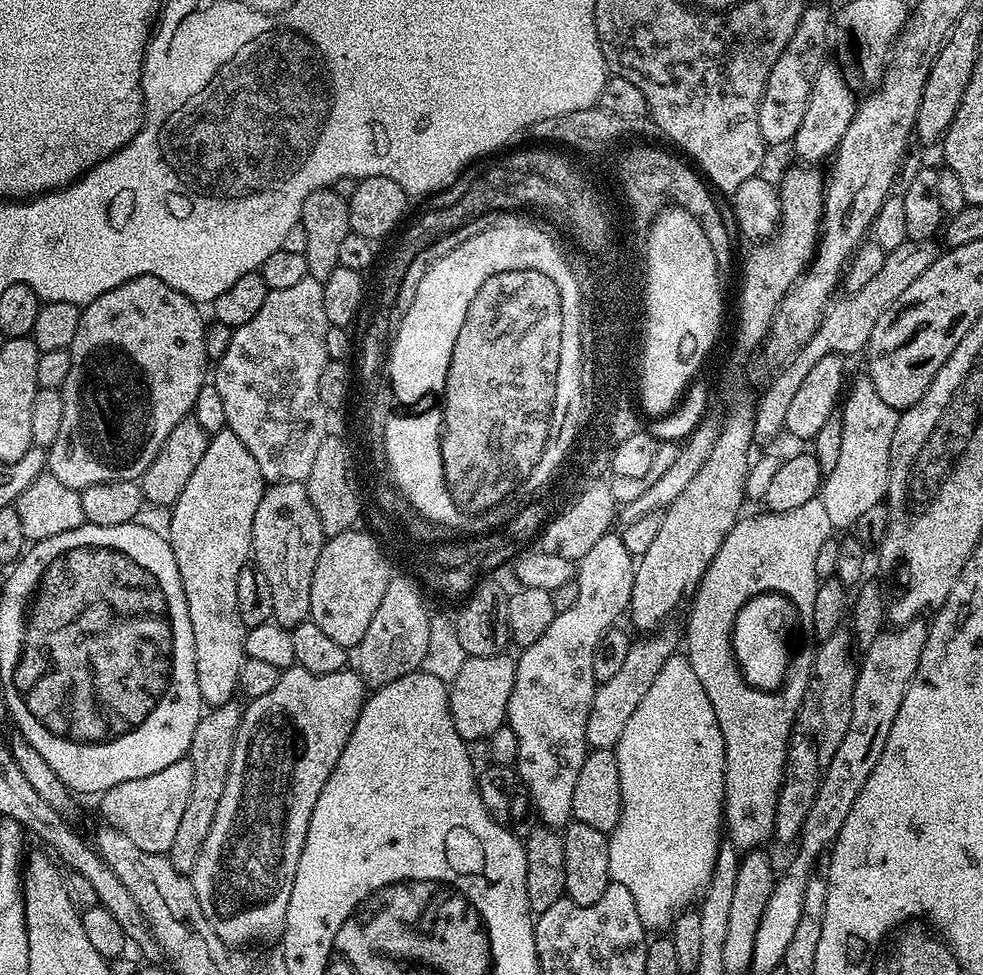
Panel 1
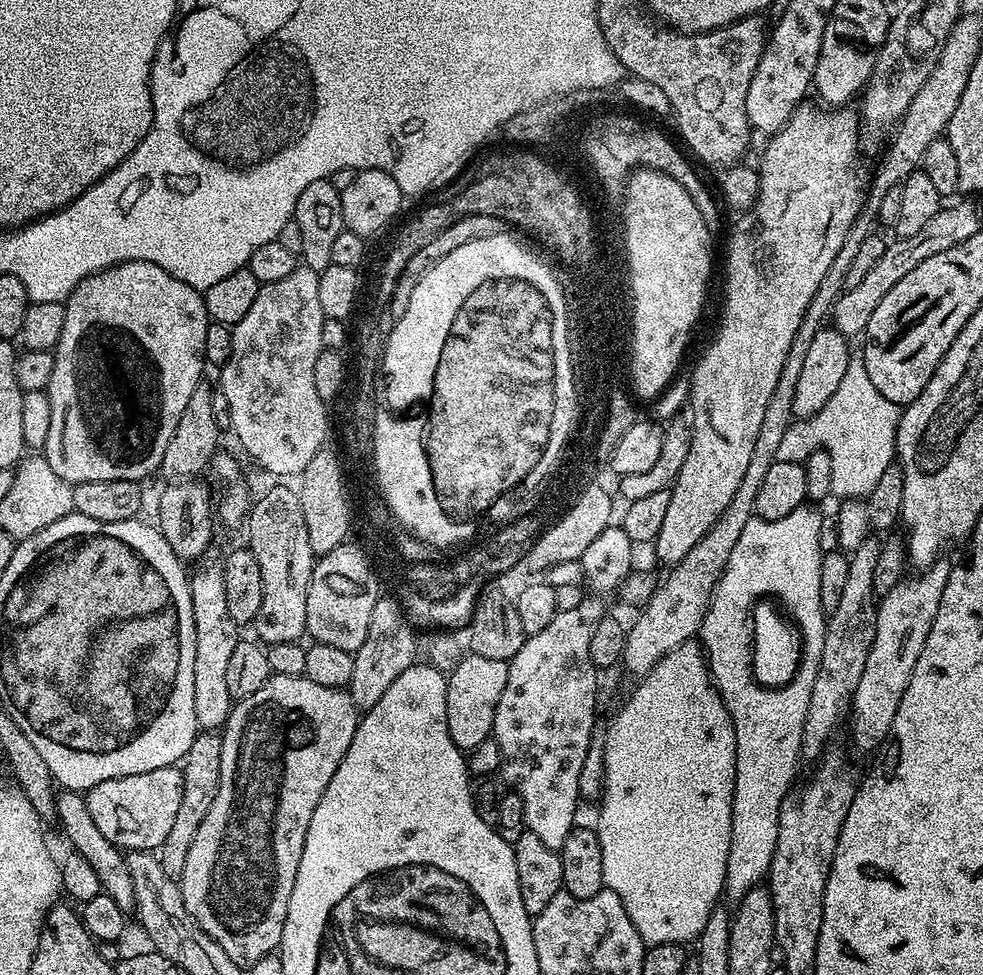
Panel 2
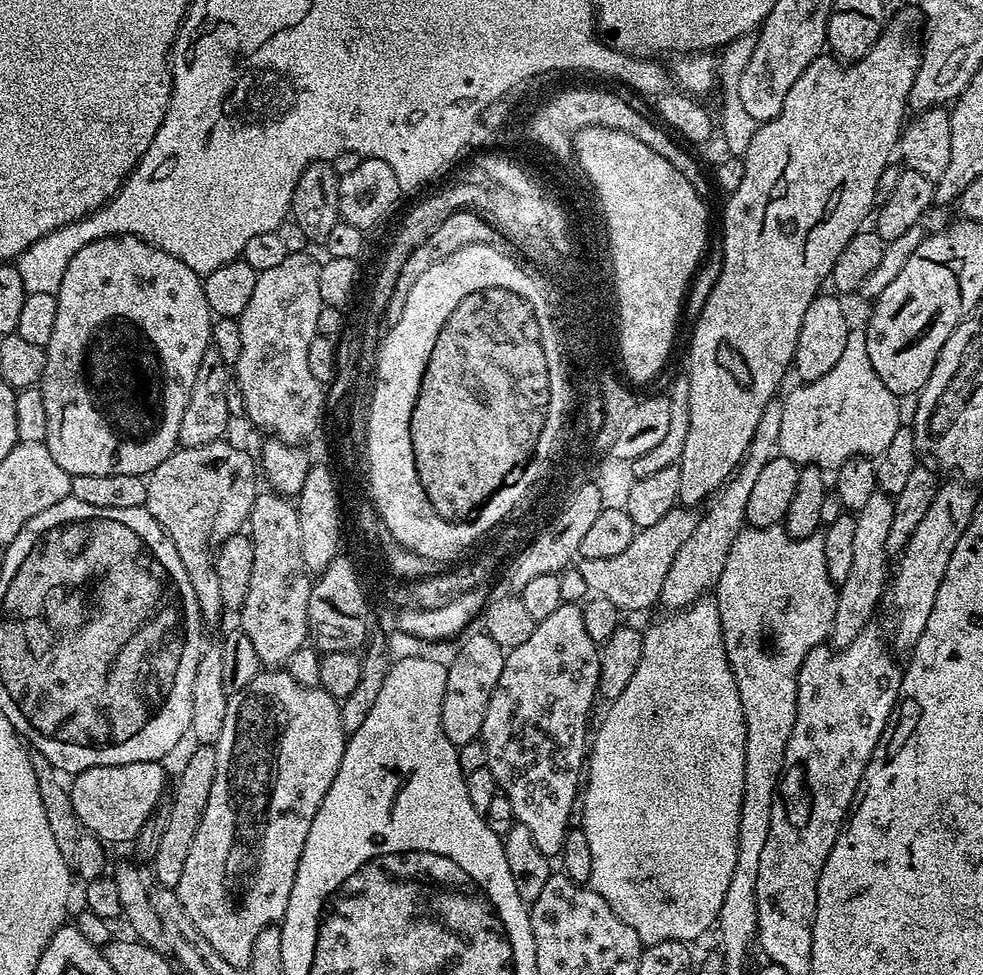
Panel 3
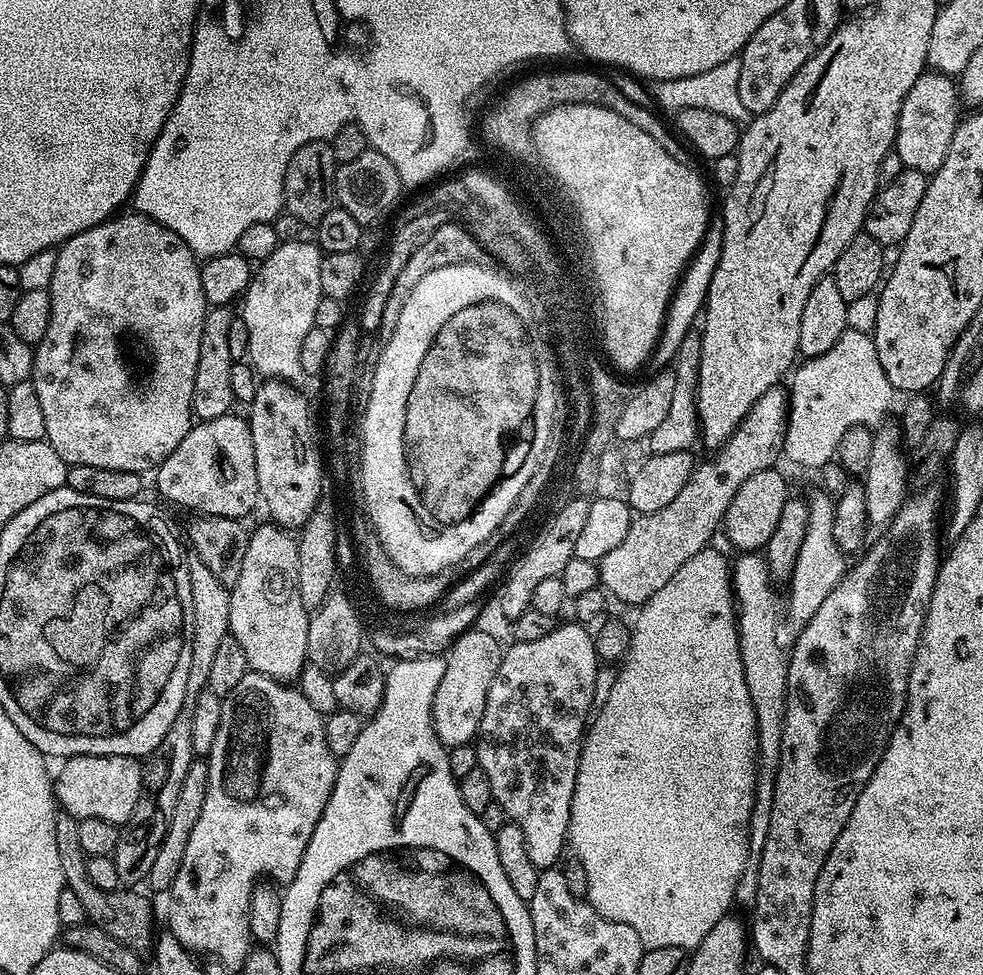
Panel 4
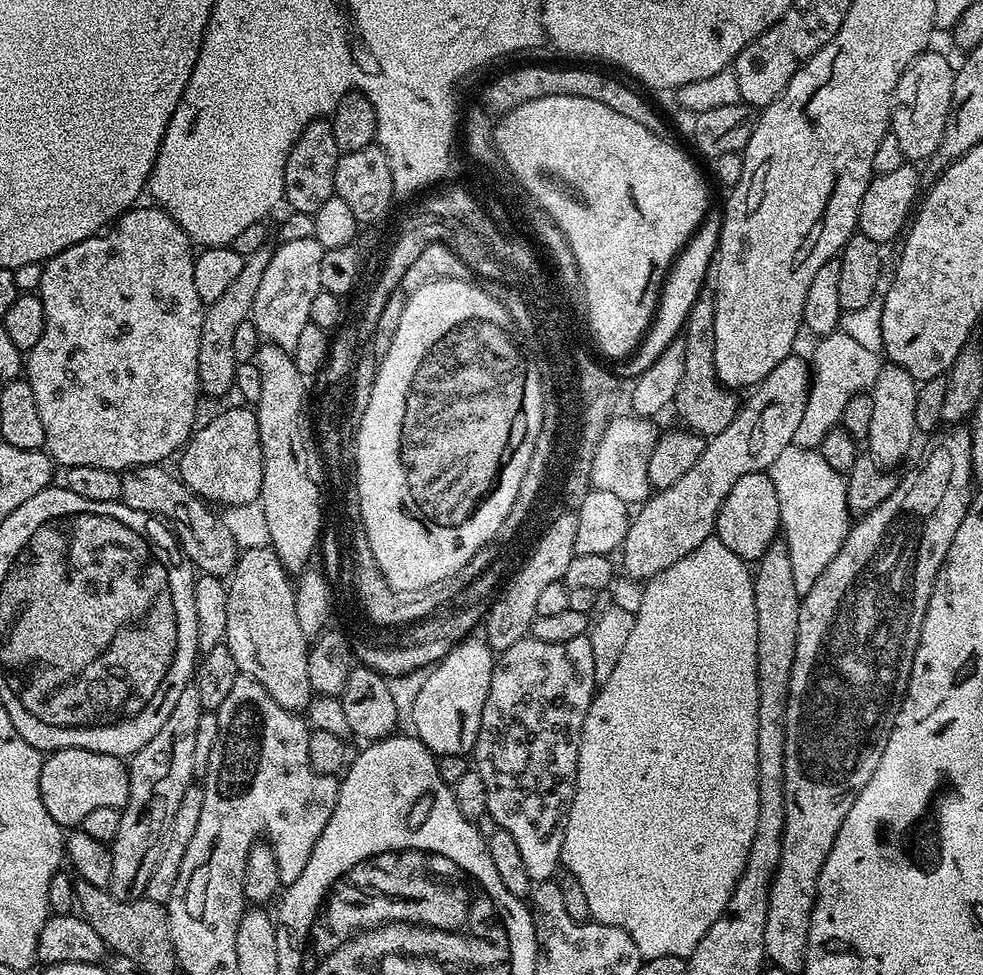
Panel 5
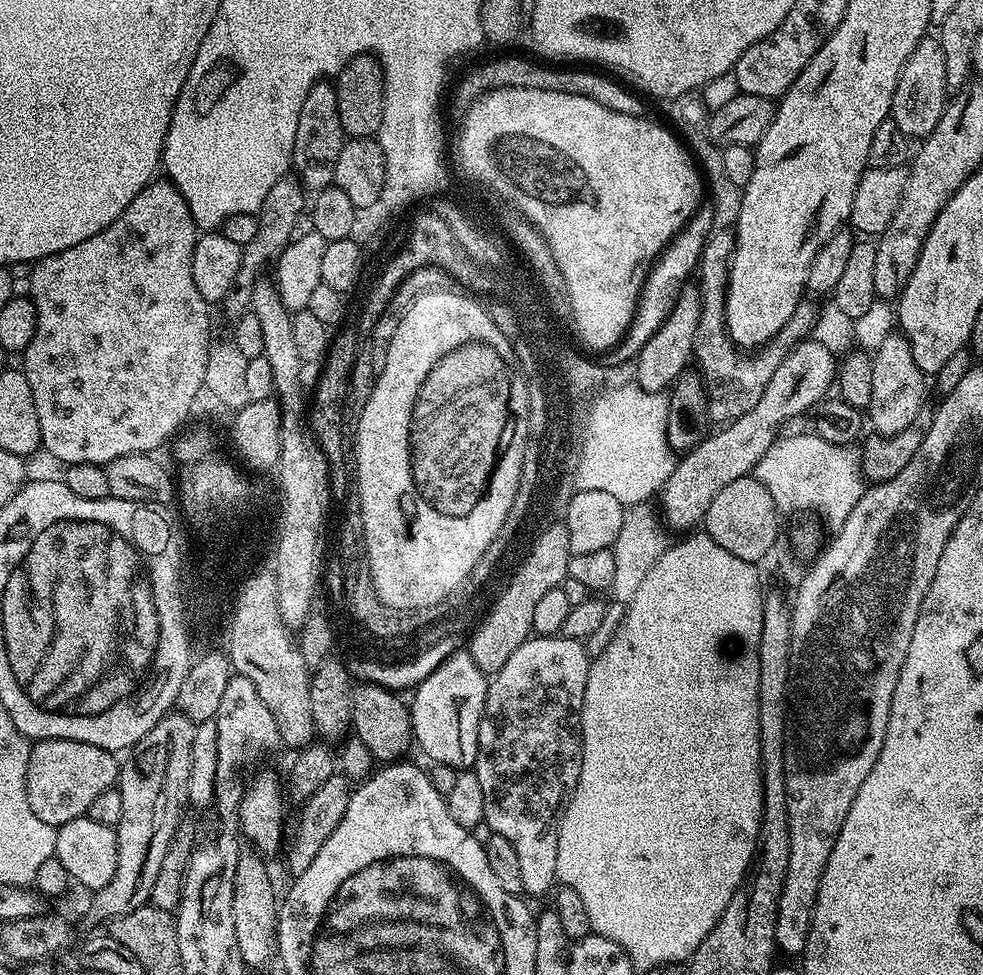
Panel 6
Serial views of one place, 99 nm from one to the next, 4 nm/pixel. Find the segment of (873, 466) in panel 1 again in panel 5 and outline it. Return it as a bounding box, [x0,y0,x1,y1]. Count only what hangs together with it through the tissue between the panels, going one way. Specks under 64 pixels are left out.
[792,330,882,450]

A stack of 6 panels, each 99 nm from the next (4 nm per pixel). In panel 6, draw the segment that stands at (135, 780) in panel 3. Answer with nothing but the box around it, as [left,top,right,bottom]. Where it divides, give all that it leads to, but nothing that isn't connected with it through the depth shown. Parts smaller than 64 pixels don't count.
[26,740,117,829]

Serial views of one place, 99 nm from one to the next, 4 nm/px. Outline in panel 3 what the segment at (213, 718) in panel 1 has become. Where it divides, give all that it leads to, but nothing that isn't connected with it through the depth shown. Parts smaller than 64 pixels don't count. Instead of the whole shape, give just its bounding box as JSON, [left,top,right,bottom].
[152,746,216,890]

